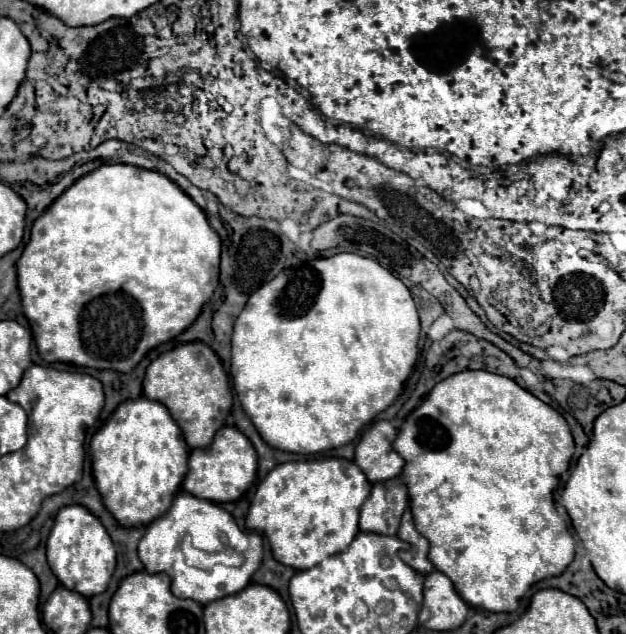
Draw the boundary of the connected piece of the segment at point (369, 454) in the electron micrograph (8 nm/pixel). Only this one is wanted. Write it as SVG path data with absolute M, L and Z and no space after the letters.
M375 421L355 447L355 465L371 481L387 481L401 473L403 459L393 451L397 429L389 421Z

